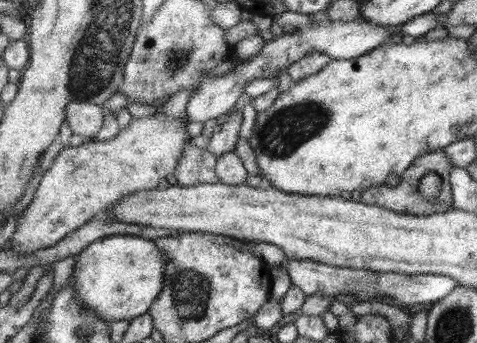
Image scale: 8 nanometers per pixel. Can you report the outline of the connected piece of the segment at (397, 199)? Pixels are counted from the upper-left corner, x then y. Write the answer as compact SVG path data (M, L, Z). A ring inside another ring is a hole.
M436 148L432 152L426 152L422 156L417 156L412 161L412 164L404 171L401 178L398 179L398 183L389 187L387 184L376 185L366 188L361 192L361 201L364 204L370 204L370 206L380 206L386 210L392 212L400 212L402 214L410 214L416 216L430 216L430 214L436 214L438 212L448 212L454 209L454 203L452 202L452 193L450 186L450 167L452 164L450 158L446 156L444 148ZM428 172L436 172L442 177L442 188L440 188L440 196L434 198L434 200L424 200L422 198L422 192L418 188L420 179Z

